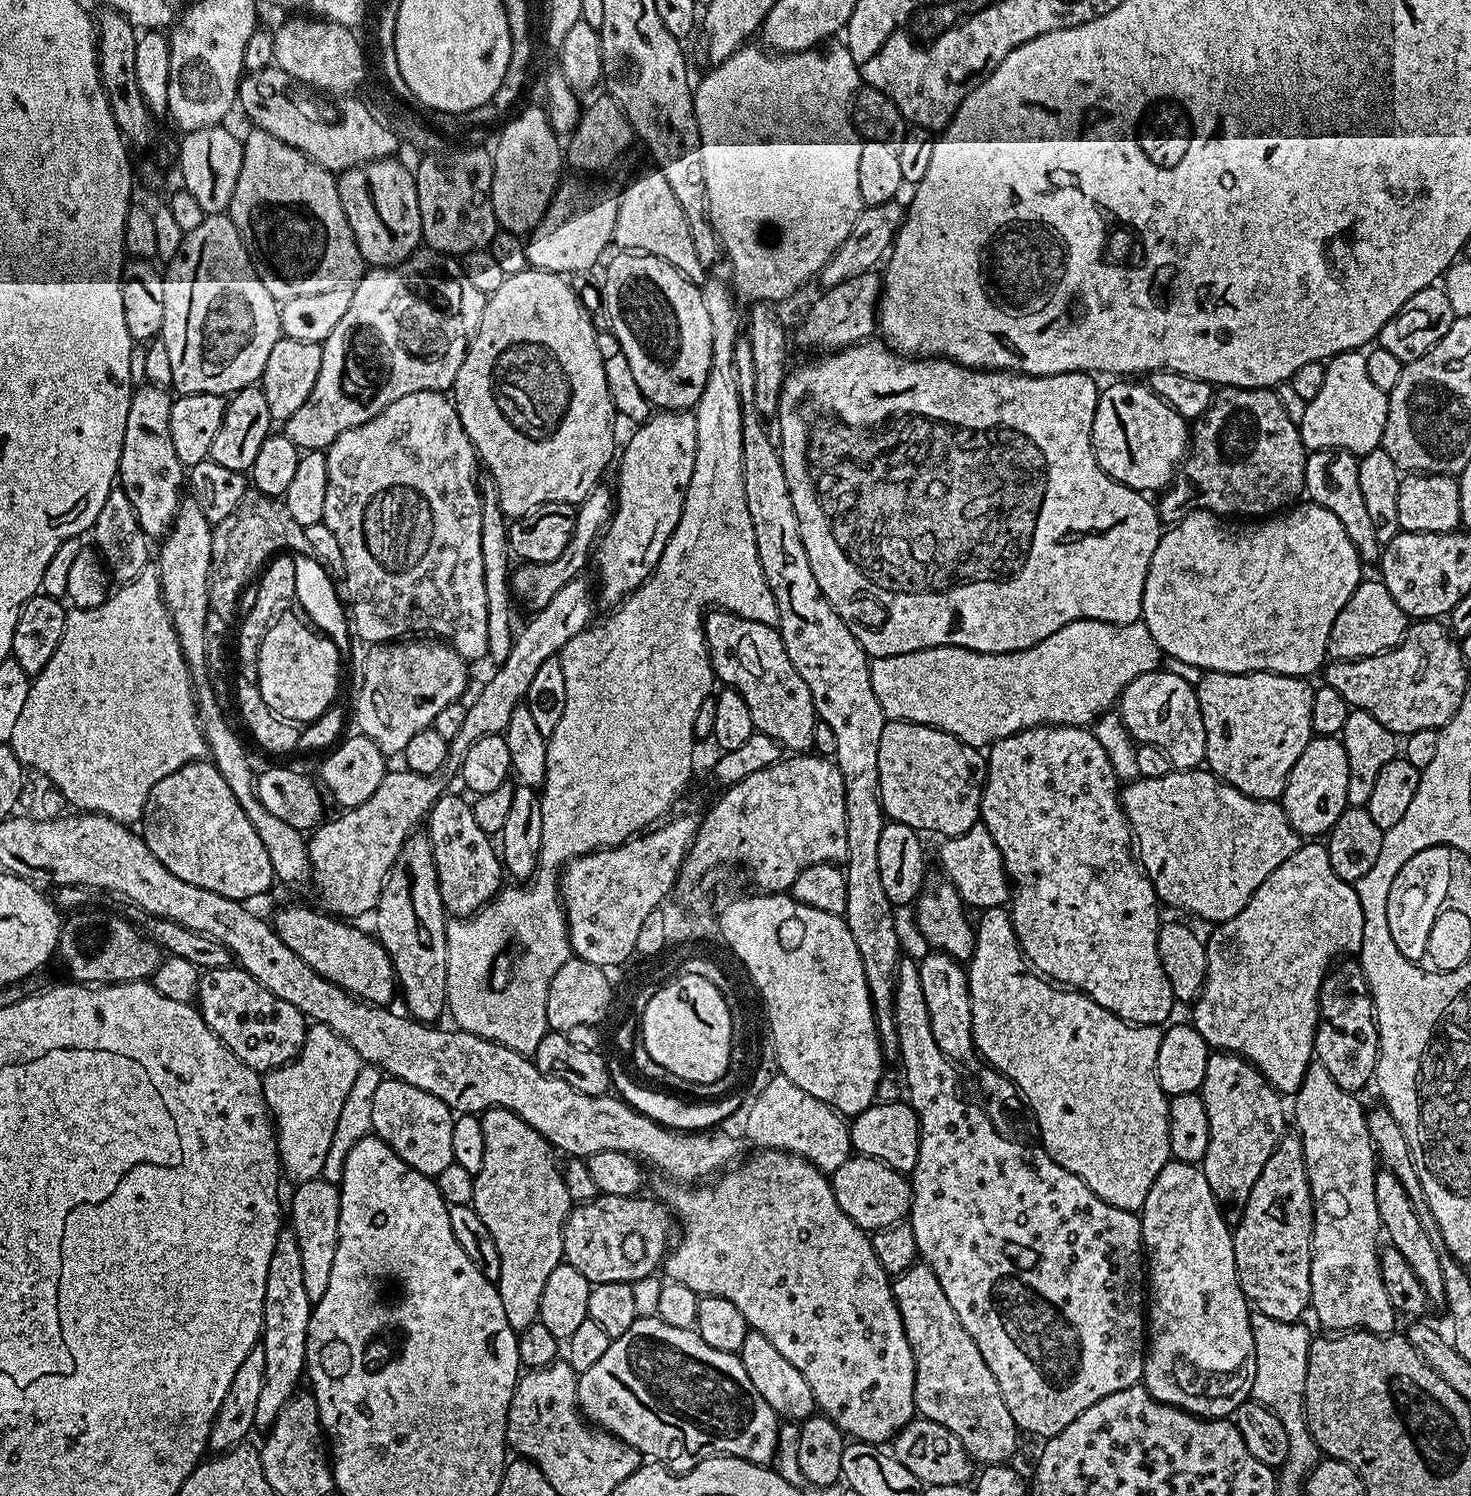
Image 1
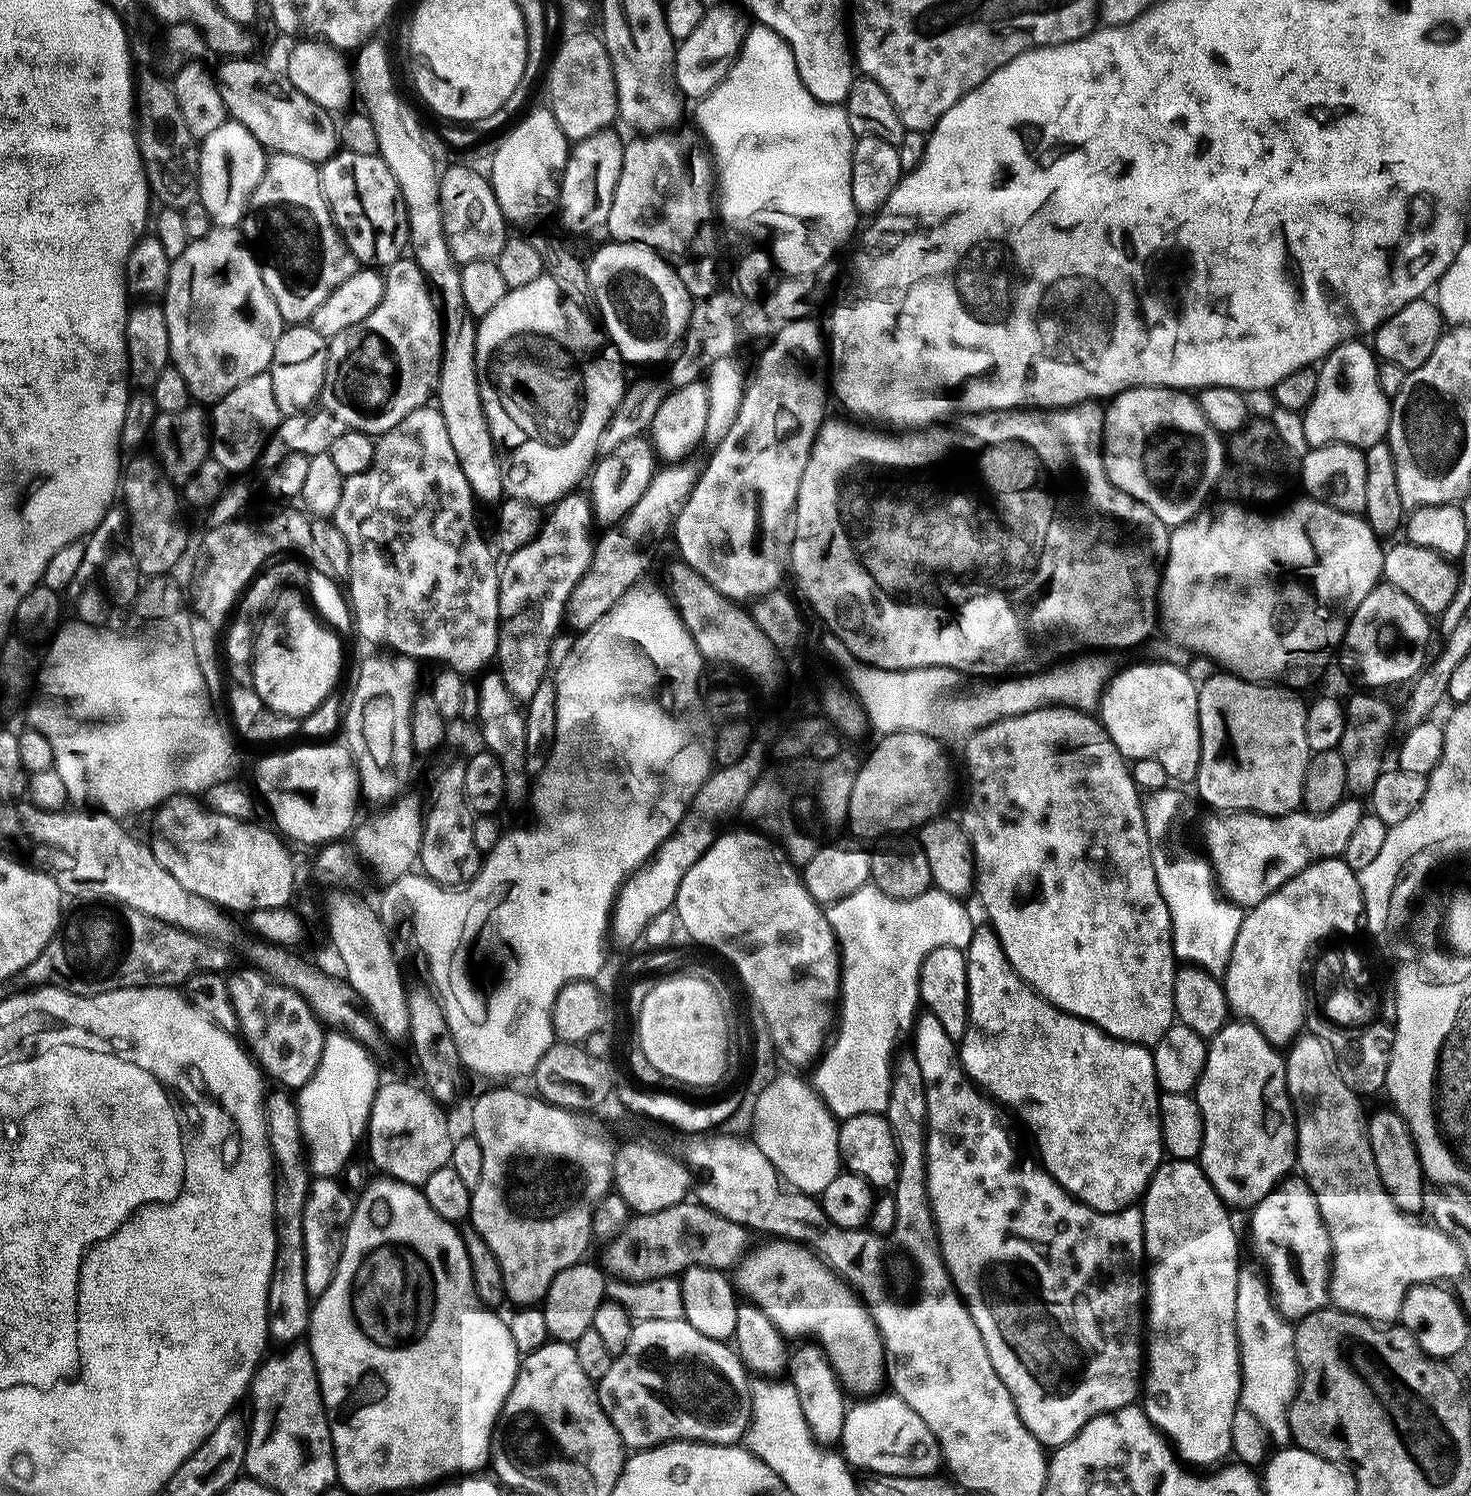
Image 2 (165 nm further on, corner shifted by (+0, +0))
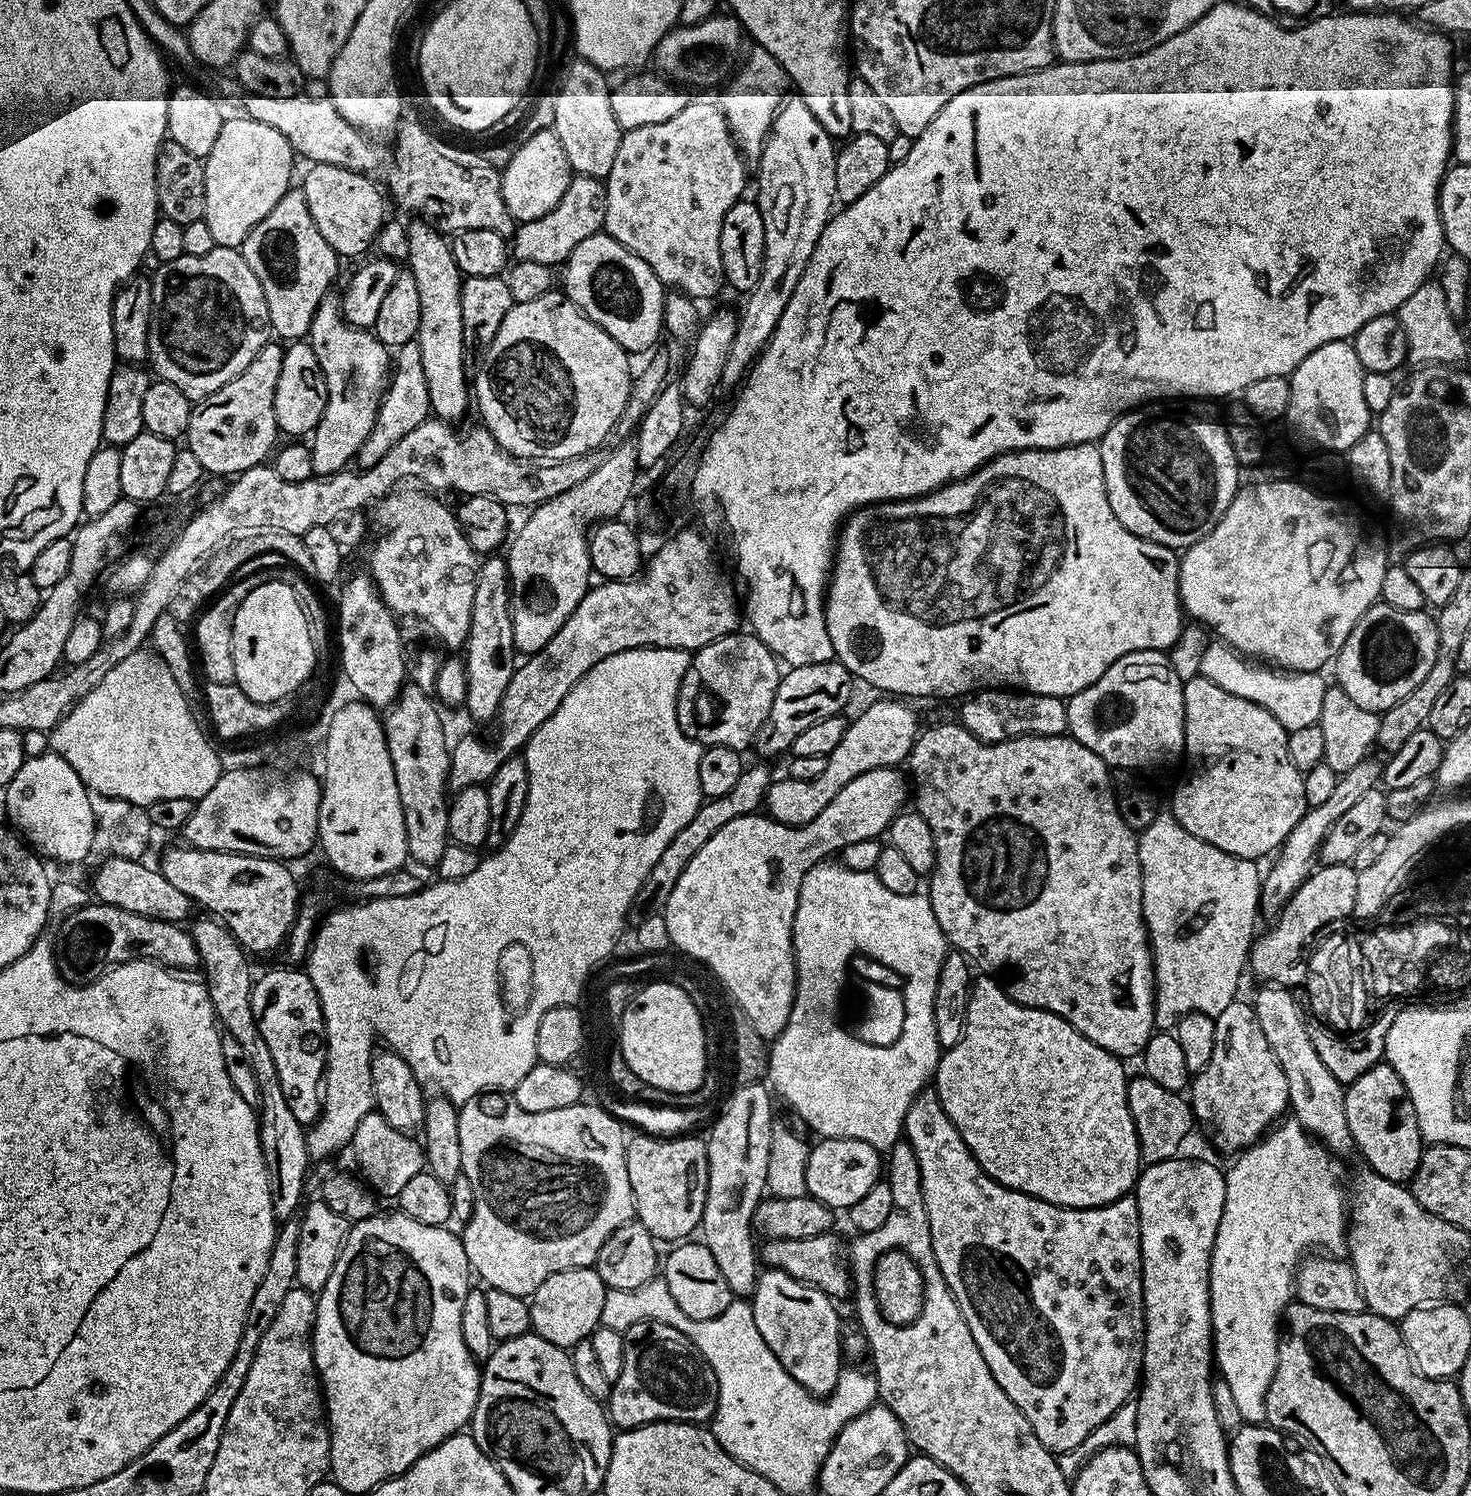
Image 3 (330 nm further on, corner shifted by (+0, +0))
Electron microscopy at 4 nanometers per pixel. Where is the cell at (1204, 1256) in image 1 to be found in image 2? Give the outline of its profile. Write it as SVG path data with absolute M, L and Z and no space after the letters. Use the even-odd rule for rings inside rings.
M1169 1159L1161 1163L1142 1197L1142 1211L1144 1254L1156 1265L1153 1268L1151 1265L1150 1283L1146 1288L1146 1375L1142 1380L1143 1411L1140 1416L1148 1420L1148 1428L1160 1436L1160 1444L1168 1448L1172 1464L1176 1464L1184 1476L1192 1476L1192 1480L1212 1480L1235 1467L1235 1463L1228 1461L1228 1455L1233 1451L1231 1422L1240 1402L1240 1345L1236 1343L1236 1232L1228 1217L1229 1209L1196 1160Z

